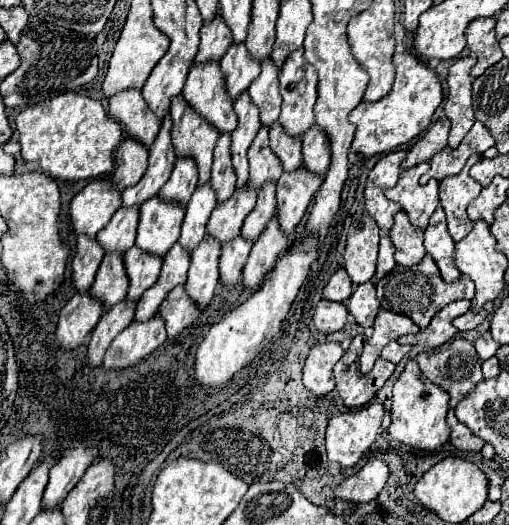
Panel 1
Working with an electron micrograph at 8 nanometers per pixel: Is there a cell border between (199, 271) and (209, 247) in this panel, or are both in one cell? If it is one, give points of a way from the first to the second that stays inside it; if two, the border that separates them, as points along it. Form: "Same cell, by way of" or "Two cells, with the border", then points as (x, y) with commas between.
Same cell, by way of (200, 265)

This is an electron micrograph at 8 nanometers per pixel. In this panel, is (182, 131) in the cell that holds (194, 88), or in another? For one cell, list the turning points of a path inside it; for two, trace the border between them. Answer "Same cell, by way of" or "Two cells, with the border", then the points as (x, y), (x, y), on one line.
Two cells, with the border (181, 94), (194, 111), (197, 111), (206, 121), (215, 125), (221, 132)

